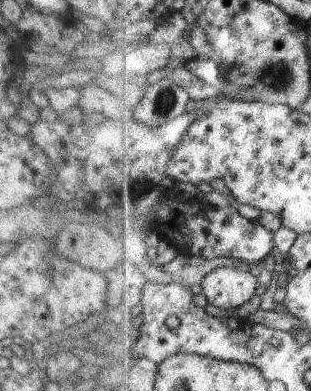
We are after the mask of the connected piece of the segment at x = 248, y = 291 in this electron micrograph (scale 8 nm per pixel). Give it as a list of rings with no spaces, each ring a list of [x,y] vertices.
[[[246,267],[216,268],[201,282],[203,295],[220,309],[238,309],[258,291],[258,279]]]

